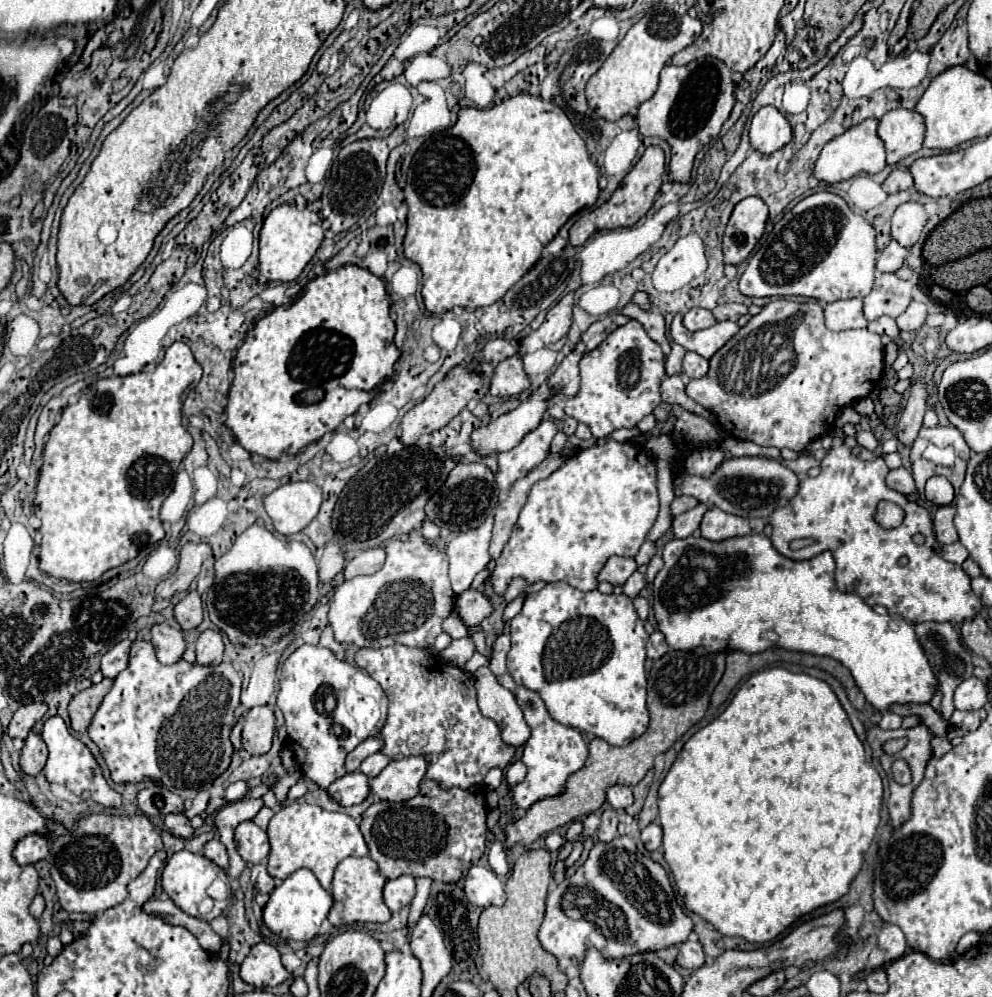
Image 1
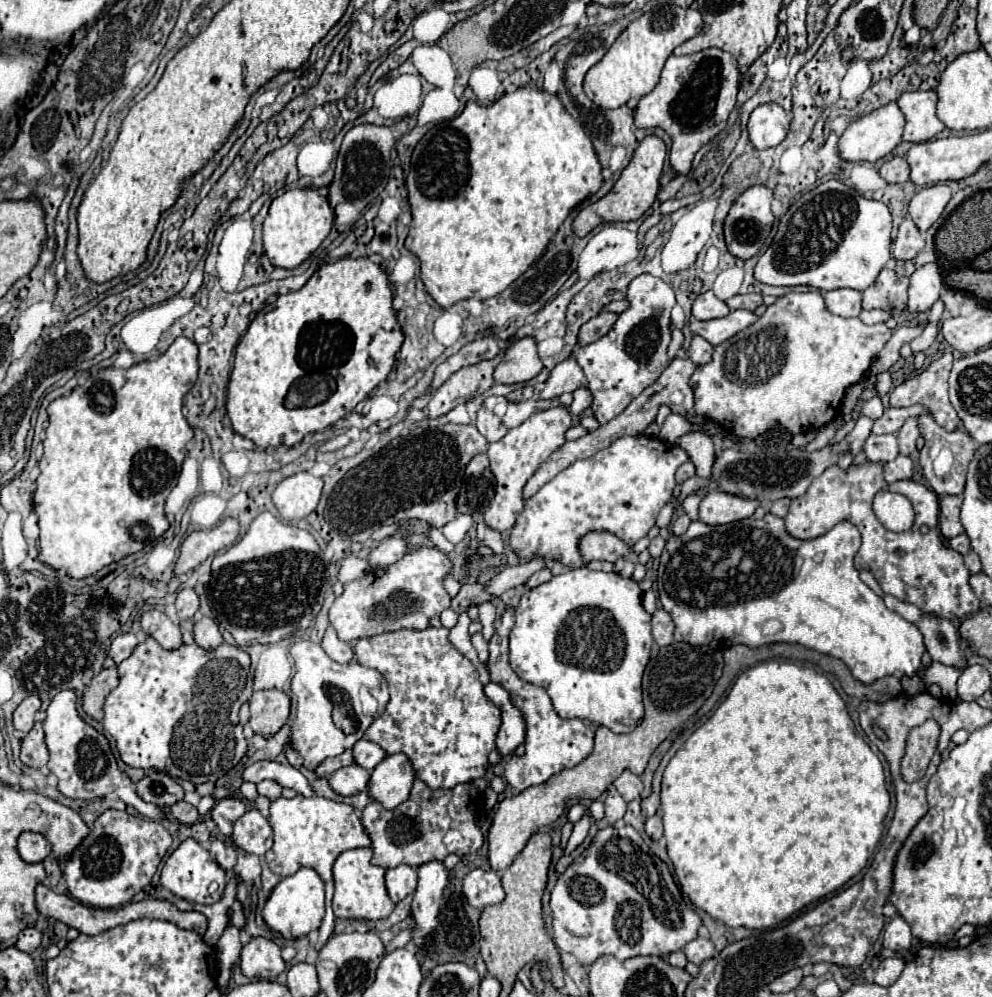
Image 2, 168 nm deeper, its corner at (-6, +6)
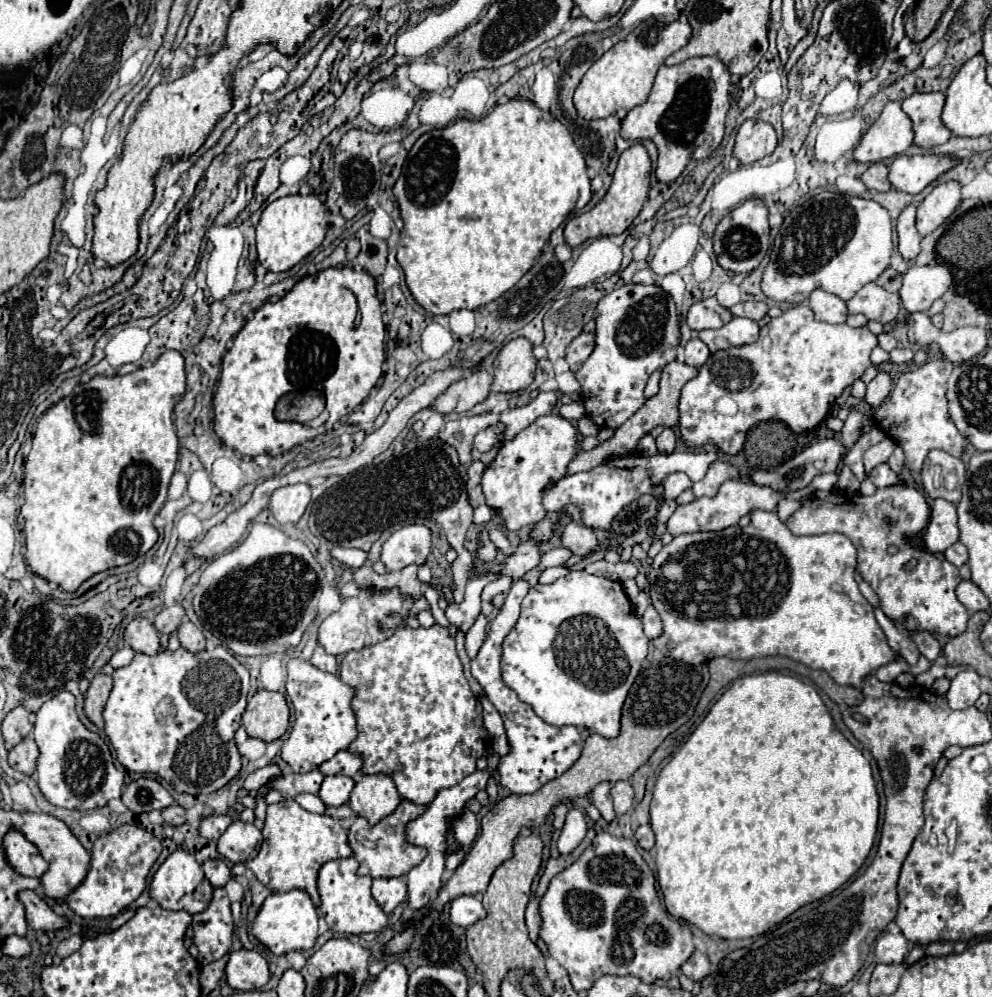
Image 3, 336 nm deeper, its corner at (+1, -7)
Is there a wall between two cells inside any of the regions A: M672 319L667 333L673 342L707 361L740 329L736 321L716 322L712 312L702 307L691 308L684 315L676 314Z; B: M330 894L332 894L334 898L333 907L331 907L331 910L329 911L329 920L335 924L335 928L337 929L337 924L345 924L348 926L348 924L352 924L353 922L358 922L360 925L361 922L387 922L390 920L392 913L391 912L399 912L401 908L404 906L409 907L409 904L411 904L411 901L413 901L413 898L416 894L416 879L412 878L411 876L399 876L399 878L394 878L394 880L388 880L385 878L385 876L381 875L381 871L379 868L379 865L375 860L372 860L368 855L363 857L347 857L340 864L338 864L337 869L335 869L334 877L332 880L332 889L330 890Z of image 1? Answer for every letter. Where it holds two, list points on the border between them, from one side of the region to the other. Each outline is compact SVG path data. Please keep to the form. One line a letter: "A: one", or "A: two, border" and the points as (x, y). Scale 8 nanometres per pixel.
A: two, border (682, 315), (681, 322), (691, 331), (703, 329), (716, 323)
B: two, border (388, 880), (383, 886), (382, 898), (384, 904), (391, 911)

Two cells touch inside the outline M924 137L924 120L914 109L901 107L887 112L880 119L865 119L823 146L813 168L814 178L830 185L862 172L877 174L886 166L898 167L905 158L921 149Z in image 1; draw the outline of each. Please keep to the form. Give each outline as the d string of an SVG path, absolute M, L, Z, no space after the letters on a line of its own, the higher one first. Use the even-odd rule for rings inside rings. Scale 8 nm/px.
M893 109L878 119L877 134L885 148L886 166L898 164L922 147L925 126L914 109Z
M865 119L857 125L852 125L841 135L829 140L815 162L814 178L822 183L837 184L849 180L856 174L877 174L886 167L885 148L877 134L878 119Z

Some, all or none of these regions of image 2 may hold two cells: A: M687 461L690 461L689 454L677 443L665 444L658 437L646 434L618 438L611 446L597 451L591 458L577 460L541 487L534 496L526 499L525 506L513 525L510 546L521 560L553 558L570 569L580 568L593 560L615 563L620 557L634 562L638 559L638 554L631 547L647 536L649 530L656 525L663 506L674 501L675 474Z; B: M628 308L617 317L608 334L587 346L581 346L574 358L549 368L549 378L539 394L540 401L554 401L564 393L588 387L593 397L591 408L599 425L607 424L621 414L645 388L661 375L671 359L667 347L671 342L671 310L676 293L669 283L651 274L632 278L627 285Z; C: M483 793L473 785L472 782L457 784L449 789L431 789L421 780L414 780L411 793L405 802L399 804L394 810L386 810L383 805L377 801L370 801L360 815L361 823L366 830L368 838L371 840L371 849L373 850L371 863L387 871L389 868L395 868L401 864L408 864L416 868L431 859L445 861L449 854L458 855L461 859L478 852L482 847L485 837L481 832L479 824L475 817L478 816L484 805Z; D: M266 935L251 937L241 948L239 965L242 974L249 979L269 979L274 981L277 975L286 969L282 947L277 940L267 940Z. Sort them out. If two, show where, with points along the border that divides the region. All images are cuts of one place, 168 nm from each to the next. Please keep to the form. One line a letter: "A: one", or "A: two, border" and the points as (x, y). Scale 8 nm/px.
A: two, border (630, 547), (615, 533), (592, 529), (578, 540), (577, 545), (579, 555), (586, 562)
B: two, border (575, 359), (582, 373), (588, 386)
C: one
D: one

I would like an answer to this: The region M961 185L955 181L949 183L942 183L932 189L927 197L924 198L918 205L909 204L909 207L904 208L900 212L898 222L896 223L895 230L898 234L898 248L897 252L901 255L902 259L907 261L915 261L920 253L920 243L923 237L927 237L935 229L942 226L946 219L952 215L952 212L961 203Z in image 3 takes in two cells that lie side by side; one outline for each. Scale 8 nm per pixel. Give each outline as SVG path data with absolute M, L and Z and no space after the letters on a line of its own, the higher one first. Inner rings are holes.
M955 181L942 183L932 189L918 205L915 224L920 236L927 237L942 226L961 203L961 185Z
M909 204L909 207L904 208L900 212L895 226L896 233L898 234L897 252L905 262L915 261L921 250L920 243L922 237L917 231L915 224L916 210L916 204Z

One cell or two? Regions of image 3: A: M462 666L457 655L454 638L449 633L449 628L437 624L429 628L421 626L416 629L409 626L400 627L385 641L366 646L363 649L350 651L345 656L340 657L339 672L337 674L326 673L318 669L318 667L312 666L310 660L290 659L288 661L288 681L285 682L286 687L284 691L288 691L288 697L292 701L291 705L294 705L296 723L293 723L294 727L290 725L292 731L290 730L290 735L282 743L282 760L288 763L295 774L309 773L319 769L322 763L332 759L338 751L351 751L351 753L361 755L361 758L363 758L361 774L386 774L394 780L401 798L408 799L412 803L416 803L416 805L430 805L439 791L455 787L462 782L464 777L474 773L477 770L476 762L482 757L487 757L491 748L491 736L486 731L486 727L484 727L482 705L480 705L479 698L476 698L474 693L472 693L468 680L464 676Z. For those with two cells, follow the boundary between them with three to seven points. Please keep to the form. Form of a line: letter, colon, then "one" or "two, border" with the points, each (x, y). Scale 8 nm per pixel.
A: two, border (338, 673), (339, 677), (355, 691), (351, 707), (355, 713), (357, 734), (347, 750)

